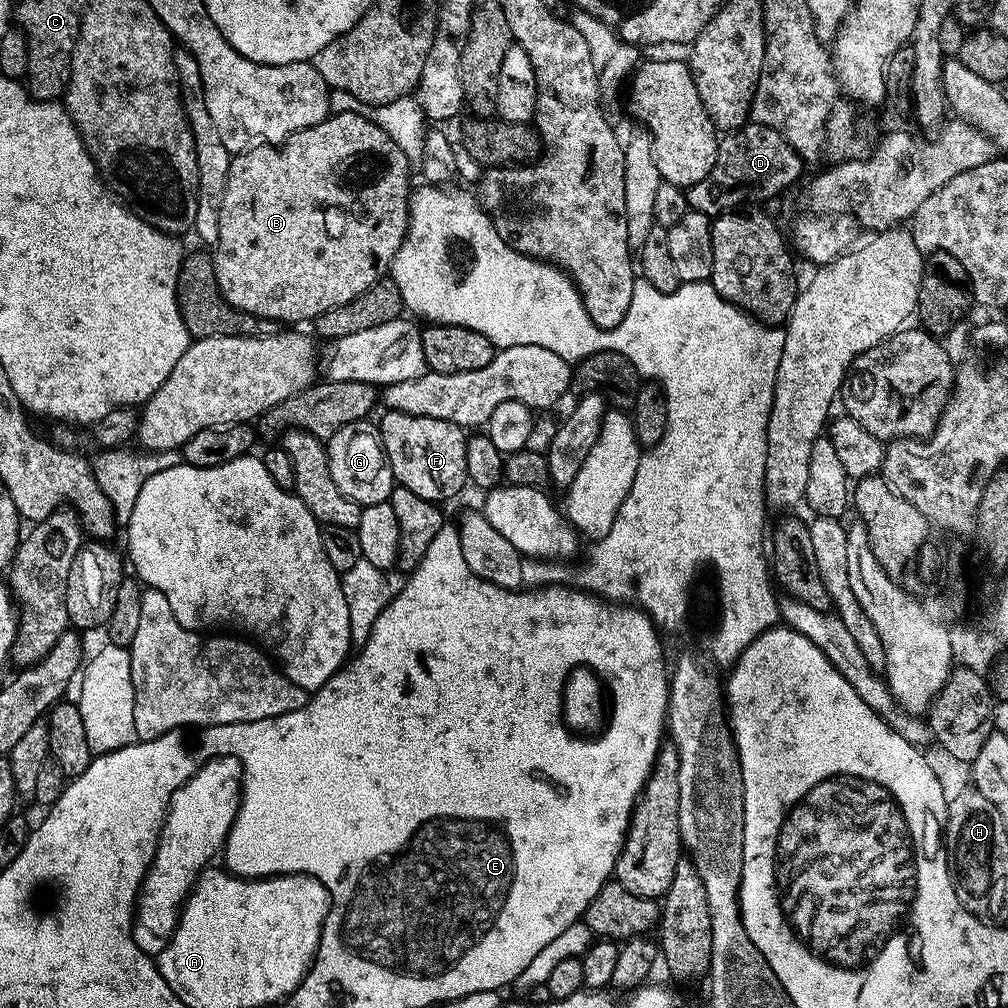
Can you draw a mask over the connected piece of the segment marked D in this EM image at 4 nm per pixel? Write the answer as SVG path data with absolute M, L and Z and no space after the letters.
M755 122L745 123L743 126L733 128L727 134L719 137L720 145L718 154L714 162L714 170L702 178L702 182L694 182L694 186L686 189L688 194L688 206L691 211L702 212L710 218L715 218L725 210L736 210L747 200L768 200L771 196L779 194L783 188L788 188L800 175L806 167L805 161L799 152L794 150L794 146L785 138L777 128L771 128L766 124L757 124Z

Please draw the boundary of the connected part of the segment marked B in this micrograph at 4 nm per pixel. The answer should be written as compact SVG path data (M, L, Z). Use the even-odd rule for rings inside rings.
M340 110L329 115L327 120L318 122L318 126L293 132L279 146L261 144L258 148L250 148L247 152L233 155L230 174L226 182L226 194L222 198L222 210L218 222L218 242L214 246L216 287L223 294L224 300L230 302L230 306L234 306L238 310L277 322L285 322L284 320L312 322L317 316L330 311L331 308L350 304L367 288L377 284L381 277L391 269L392 260L398 254L404 236L408 232L408 202L410 199L408 168L410 168L410 162L406 158L402 146L398 146L398 142L394 142L391 131L378 127L367 116L347 110Z

